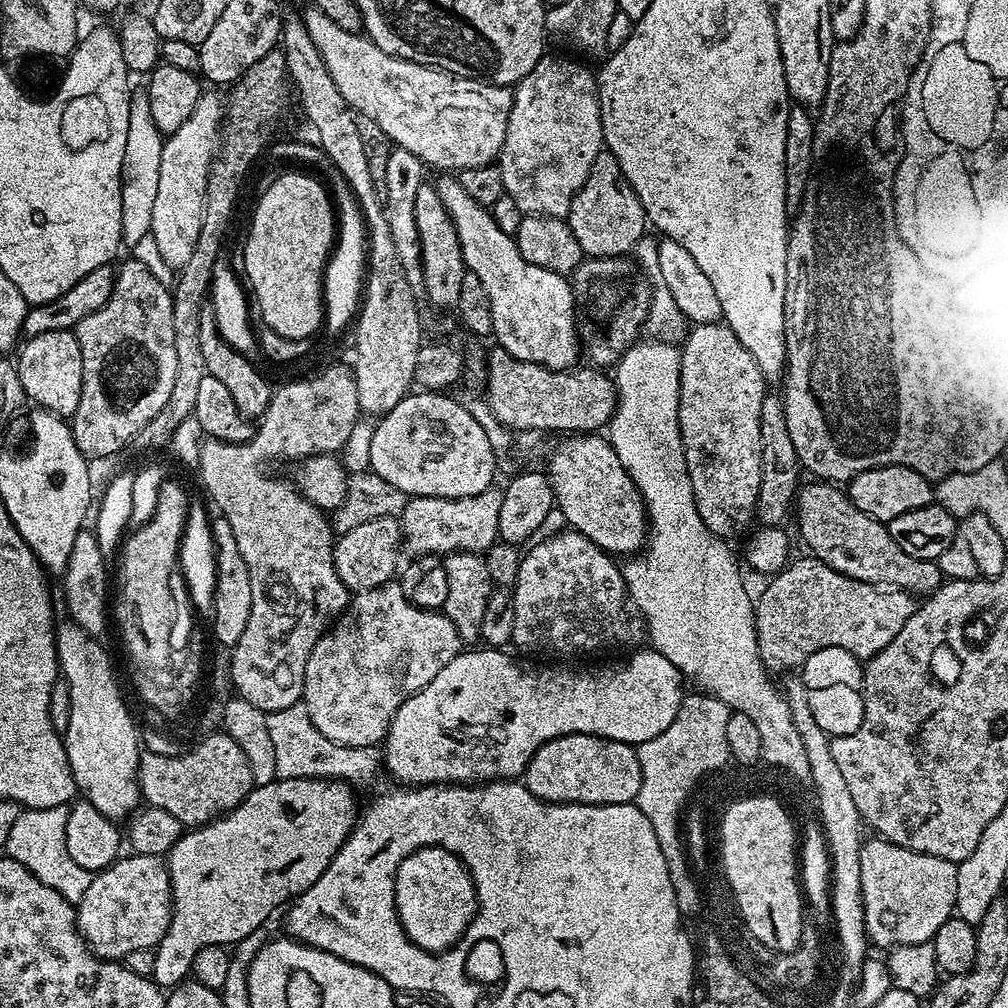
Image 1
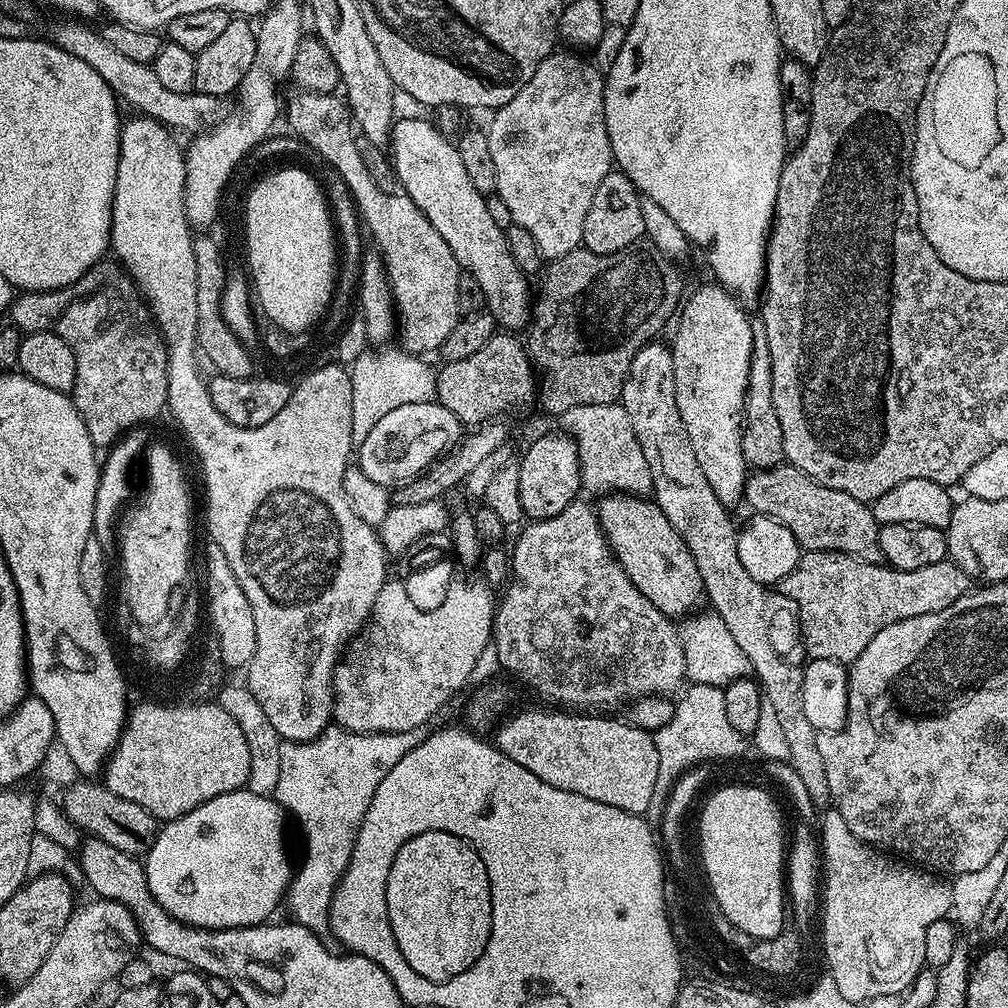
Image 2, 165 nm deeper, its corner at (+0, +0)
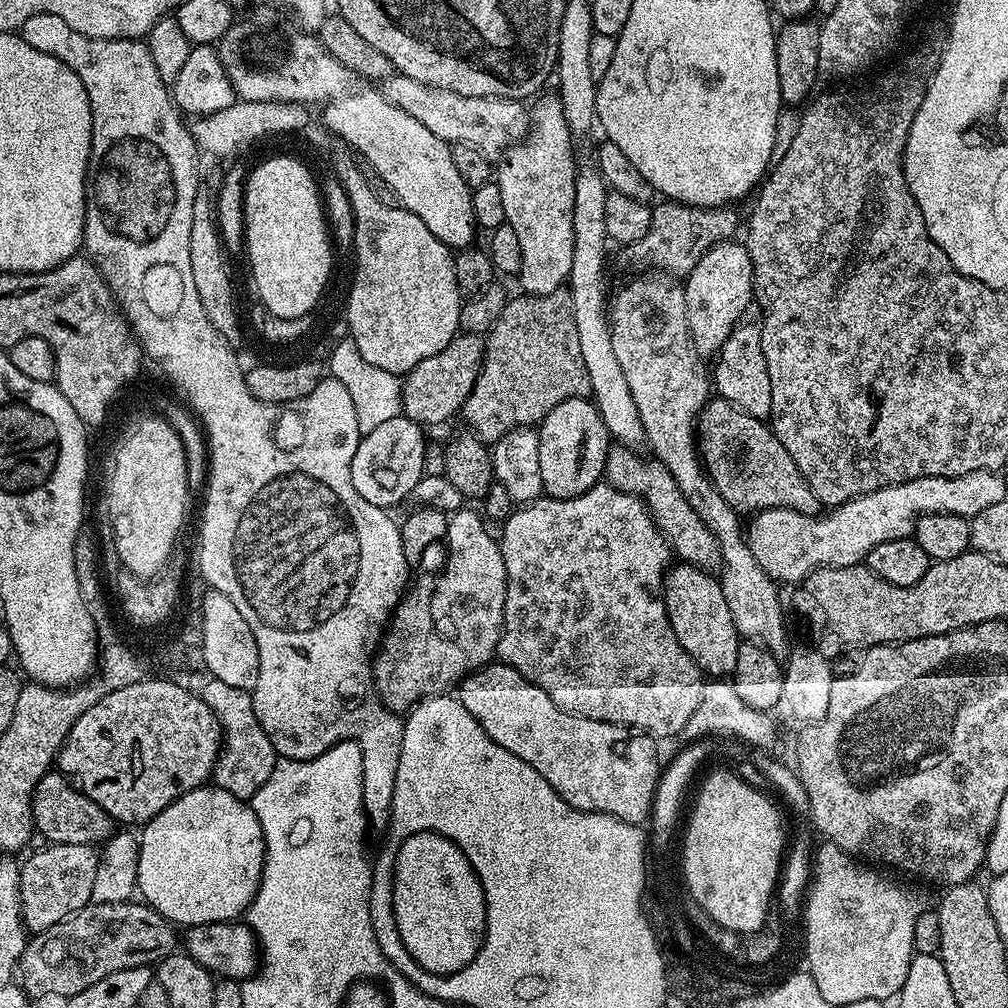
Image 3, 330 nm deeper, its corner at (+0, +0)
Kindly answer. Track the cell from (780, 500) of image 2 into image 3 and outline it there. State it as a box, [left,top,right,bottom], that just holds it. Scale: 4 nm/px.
[696,398,818,516]

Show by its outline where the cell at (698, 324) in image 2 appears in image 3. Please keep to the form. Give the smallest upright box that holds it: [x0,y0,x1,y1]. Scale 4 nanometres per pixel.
[682,239,754,358]

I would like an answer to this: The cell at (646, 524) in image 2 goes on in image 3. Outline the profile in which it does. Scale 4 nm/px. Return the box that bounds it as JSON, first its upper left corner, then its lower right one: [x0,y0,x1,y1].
[662,562,742,678]

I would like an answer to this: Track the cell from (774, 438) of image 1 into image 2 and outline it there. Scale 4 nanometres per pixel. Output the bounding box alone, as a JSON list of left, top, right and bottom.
[740,319,783,470]

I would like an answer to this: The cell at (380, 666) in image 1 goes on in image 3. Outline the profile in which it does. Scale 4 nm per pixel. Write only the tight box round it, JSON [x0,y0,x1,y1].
[371,506,506,713]

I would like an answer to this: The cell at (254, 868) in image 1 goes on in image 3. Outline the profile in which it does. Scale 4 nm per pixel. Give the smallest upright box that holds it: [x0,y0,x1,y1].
[136,786,264,926]

